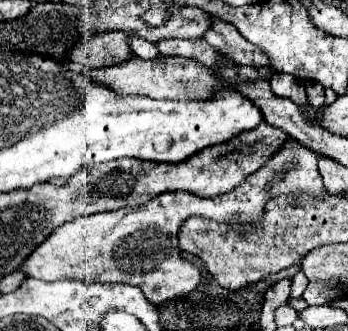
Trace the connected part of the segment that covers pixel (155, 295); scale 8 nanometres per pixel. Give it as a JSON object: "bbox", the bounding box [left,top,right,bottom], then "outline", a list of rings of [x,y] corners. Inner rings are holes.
{"bbox":[19,138,323,306],"outline":[[[289,138],[287,144],[283,144],[283,148],[275,154],[275,158],[271,158],[263,168],[259,168],[257,172],[247,176],[247,180],[243,184],[239,184],[237,188],[233,188],[221,196],[199,198],[199,196],[191,196],[189,192],[165,192],[143,206],[119,208],[113,212],[101,212],[101,214],[71,220],[71,222],[55,228],[55,232],[51,232],[47,236],[47,240],[43,244],[39,244],[29,254],[29,258],[23,262],[23,266],[19,266],[19,270],[29,278],[39,278],[39,280],[77,278],[83,282],[121,282],[121,284],[139,286],[143,290],[145,298],[151,304],[159,306],[167,300],[183,298],[185,294],[195,290],[195,286],[199,284],[199,278],[201,278],[199,270],[189,260],[181,258],[181,250],[177,246],[177,232],[179,232],[181,222],[187,216],[209,216],[217,222],[229,222],[233,218],[239,222],[251,222],[251,220],[259,220],[259,216],[263,216],[263,208],[265,208],[267,200],[275,198],[279,194],[295,196],[297,192],[319,192],[321,186],[323,184],[321,184],[321,174],[317,170],[317,156],[311,150],[303,148],[303,144],[299,144],[297,140]],[[291,160],[299,160],[299,168],[295,168],[295,172],[285,172],[283,178],[279,178],[279,182],[271,190],[267,190],[267,184],[279,176],[279,168],[287,168],[287,164]]]}

